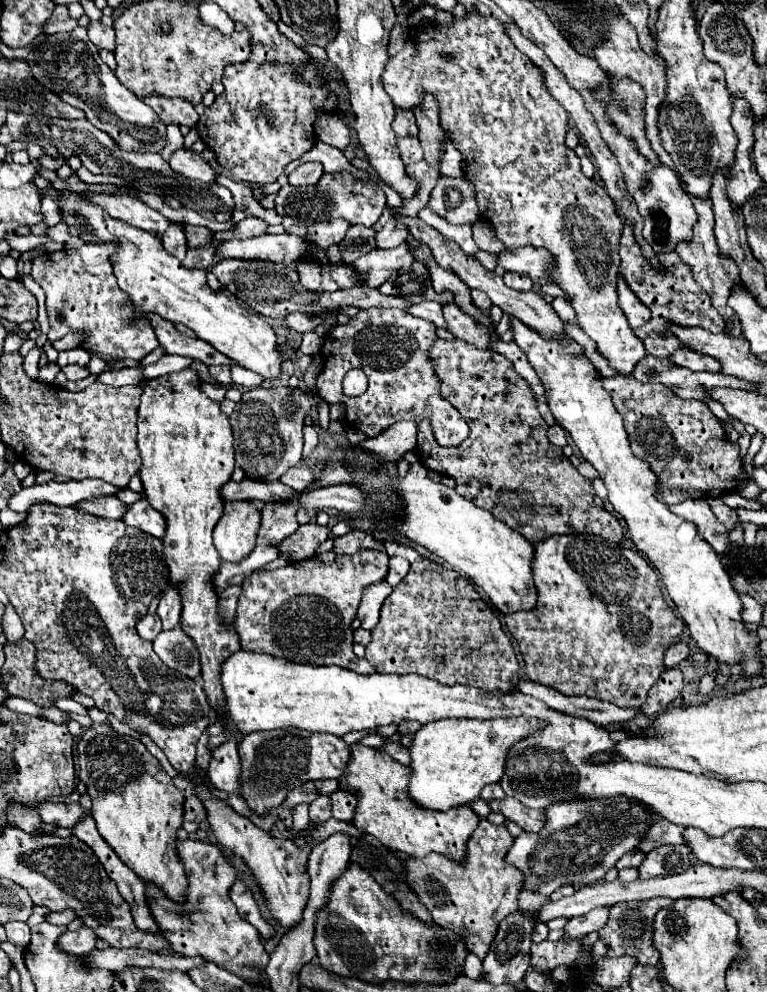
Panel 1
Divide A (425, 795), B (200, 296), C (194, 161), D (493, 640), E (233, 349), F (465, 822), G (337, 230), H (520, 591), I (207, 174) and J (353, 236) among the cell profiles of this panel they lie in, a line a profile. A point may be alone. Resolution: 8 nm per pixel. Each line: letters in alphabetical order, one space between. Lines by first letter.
A
B E
C I
D
F
G
H
J

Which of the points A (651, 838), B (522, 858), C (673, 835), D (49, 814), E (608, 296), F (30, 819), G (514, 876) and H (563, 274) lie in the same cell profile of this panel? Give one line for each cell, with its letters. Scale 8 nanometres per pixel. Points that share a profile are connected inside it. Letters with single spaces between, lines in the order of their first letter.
A C
B
D
E H
F
G

